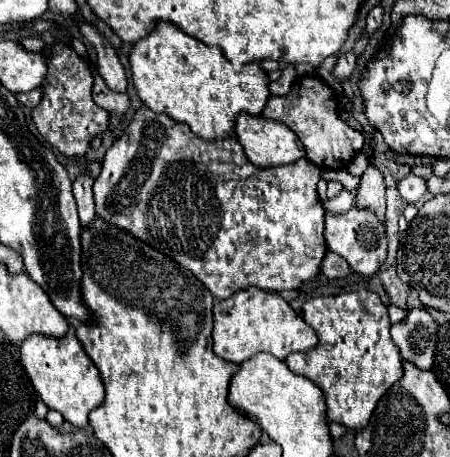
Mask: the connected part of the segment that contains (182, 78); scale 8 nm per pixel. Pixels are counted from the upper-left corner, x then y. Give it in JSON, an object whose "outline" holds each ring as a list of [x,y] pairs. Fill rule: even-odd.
{"outline":[[[157,22],[143,40],[135,42],[129,64],[139,98],[151,110],[189,124],[205,140],[227,138],[239,112],[257,116],[269,98],[269,76],[257,62],[231,64],[223,52],[205,46],[171,22]]]}

